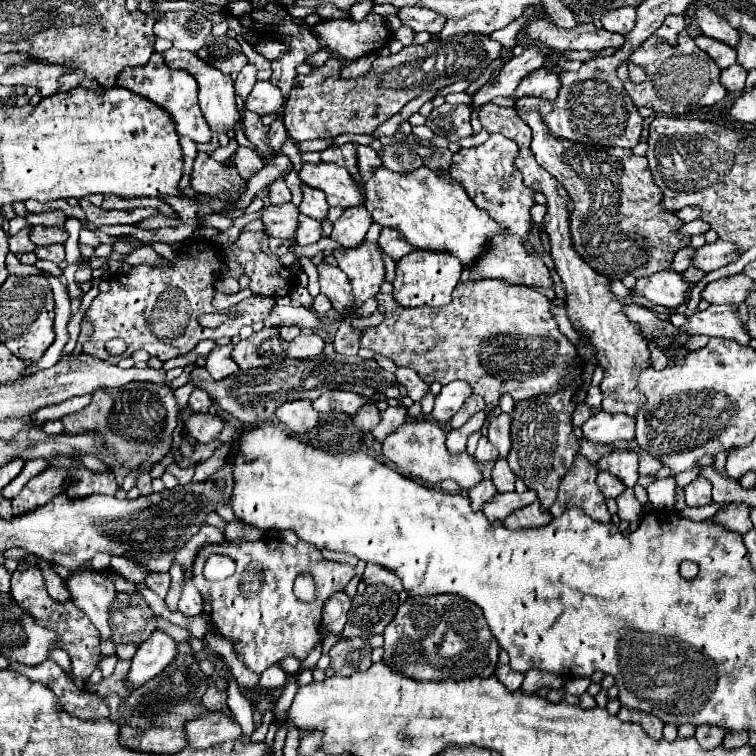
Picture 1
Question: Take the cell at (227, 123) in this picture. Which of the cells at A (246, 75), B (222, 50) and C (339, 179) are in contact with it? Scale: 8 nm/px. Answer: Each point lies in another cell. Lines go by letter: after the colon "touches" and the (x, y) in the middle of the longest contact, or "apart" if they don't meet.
A: touches (234, 88)
B: touches (212, 66)
C: apart

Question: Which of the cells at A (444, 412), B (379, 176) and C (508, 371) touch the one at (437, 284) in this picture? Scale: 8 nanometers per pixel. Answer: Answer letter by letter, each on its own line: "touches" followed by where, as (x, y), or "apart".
A: apart
B: touches (445, 252)
C: touches (426, 305)

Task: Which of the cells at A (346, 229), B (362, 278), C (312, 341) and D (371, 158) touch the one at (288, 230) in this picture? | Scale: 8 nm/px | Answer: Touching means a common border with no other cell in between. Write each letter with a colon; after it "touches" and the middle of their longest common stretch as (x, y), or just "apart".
A: apart
B: apart
C: apart
D: apart

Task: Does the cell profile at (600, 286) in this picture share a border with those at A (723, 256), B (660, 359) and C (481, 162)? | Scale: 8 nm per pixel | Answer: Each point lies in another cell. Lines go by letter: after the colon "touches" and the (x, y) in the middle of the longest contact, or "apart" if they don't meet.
A: apart
B: touches (650, 354)
C: touches (515, 158)

